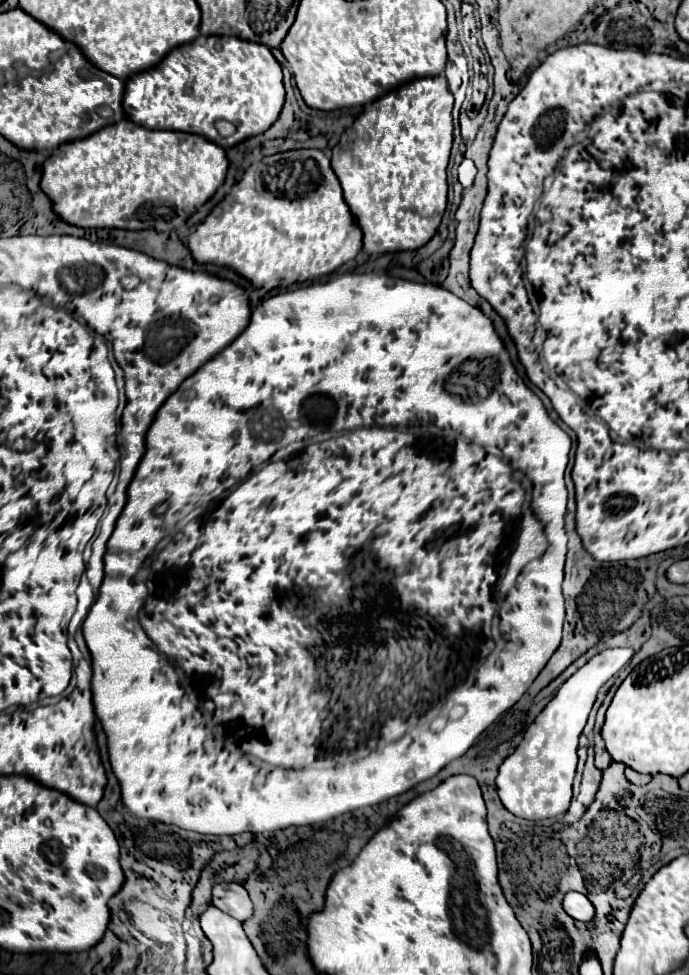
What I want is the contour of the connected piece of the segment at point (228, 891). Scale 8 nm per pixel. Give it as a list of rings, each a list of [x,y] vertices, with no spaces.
[[[219,883],[213,887],[213,905],[223,909],[223,913],[235,917],[237,921],[247,921],[253,917],[253,903],[249,893],[239,883]]]

